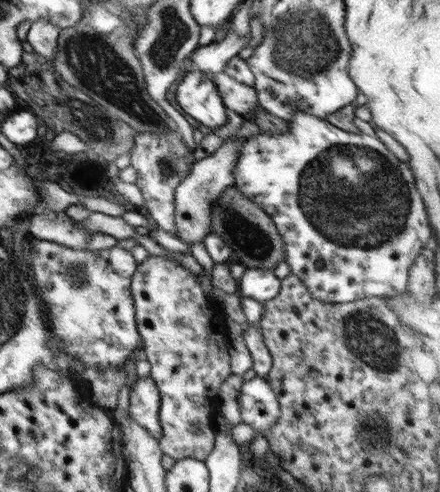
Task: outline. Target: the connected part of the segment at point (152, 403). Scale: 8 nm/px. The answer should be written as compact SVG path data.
M139 378L130 389L129 414L154 438L162 436L160 426L160 393L155 382L149 378Z

